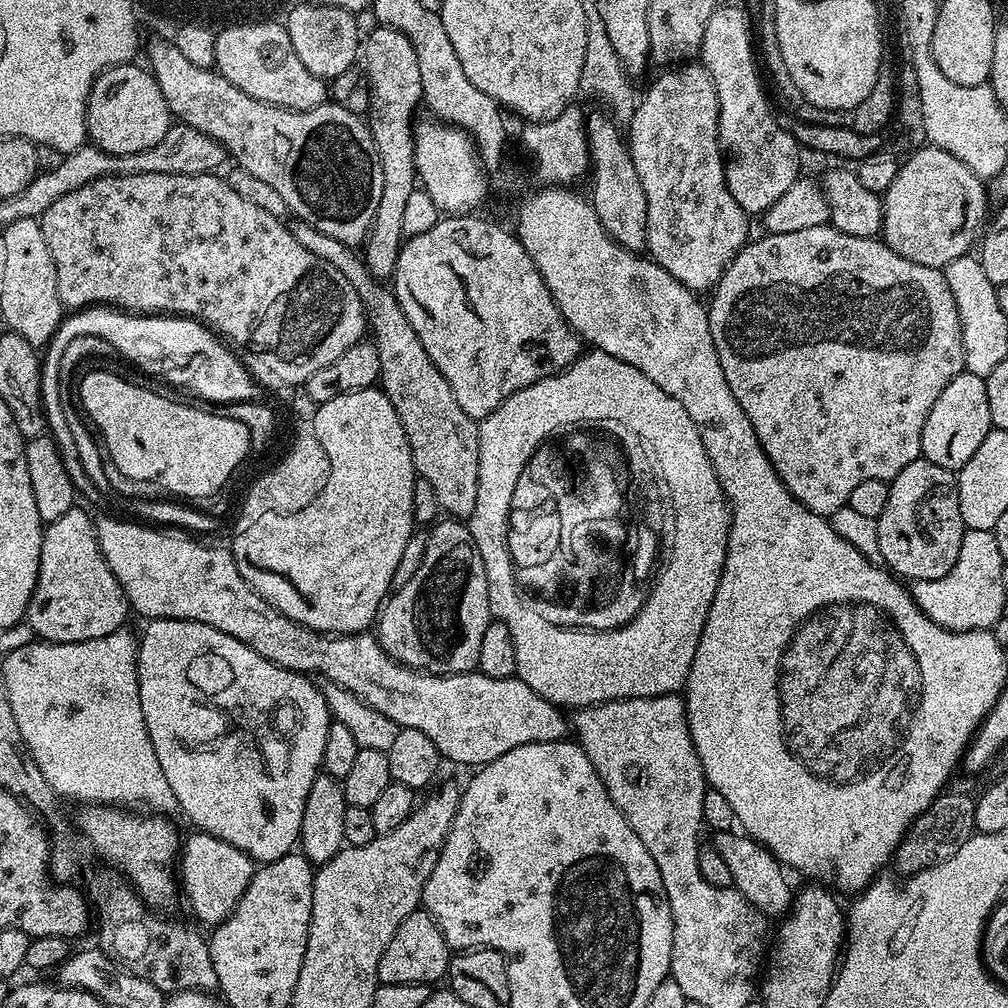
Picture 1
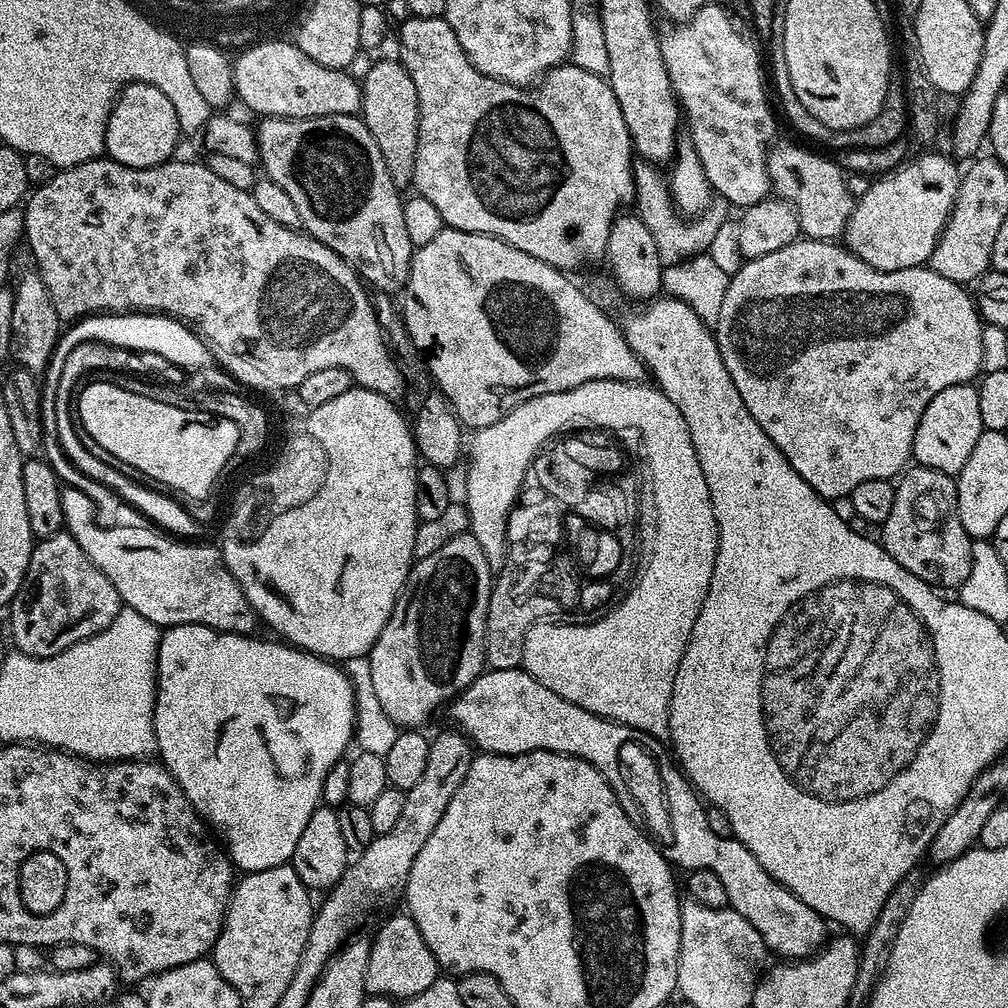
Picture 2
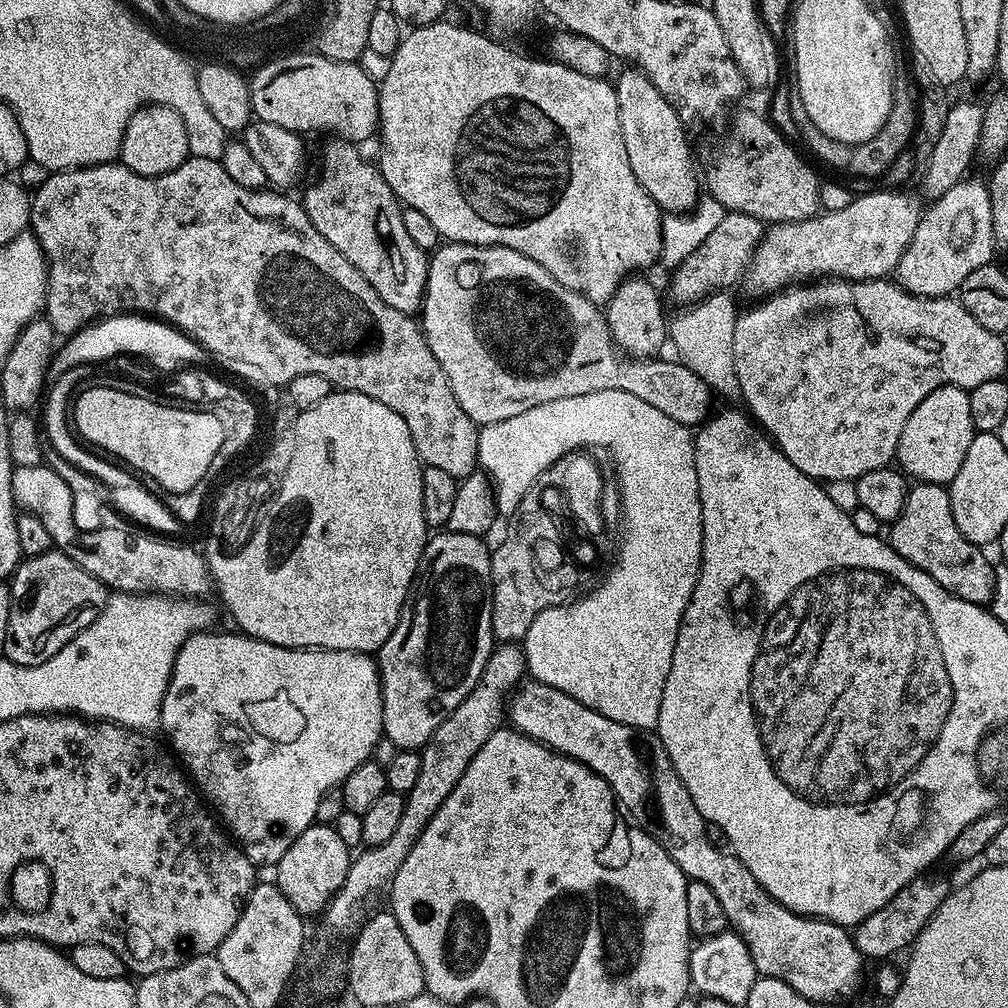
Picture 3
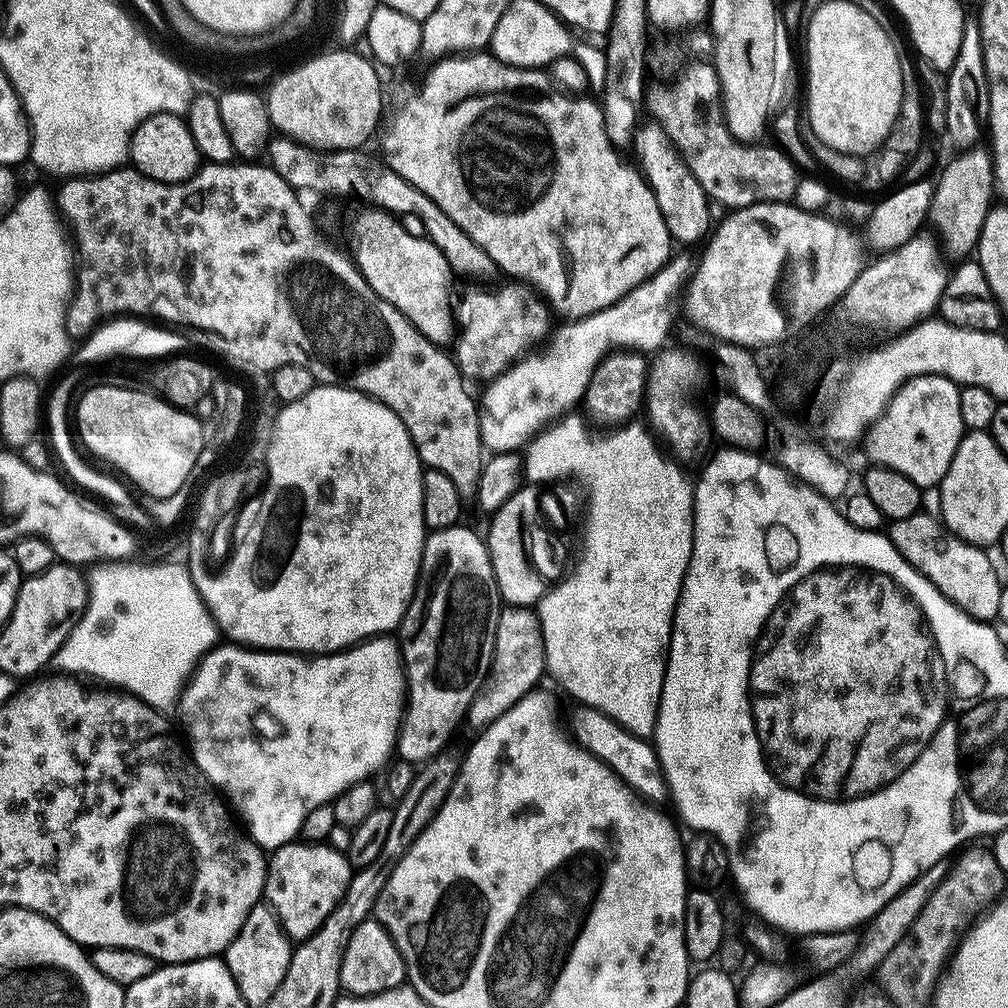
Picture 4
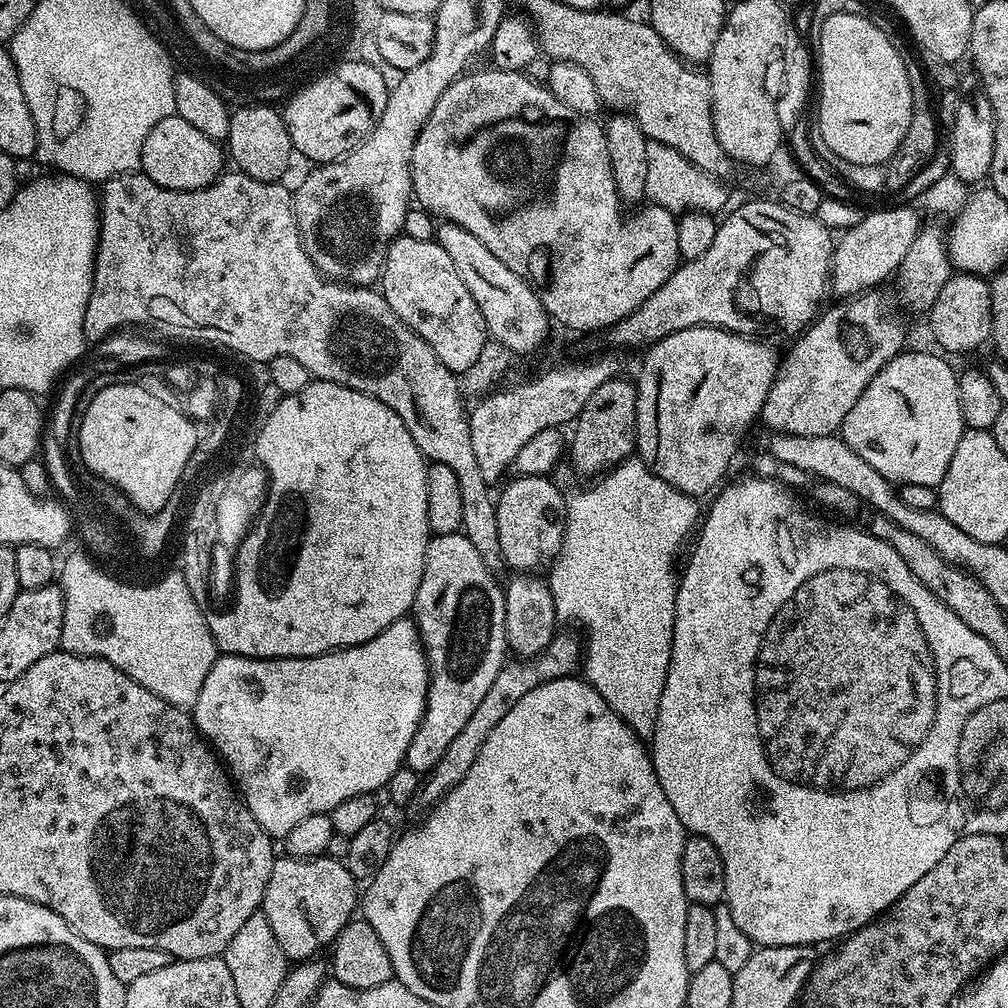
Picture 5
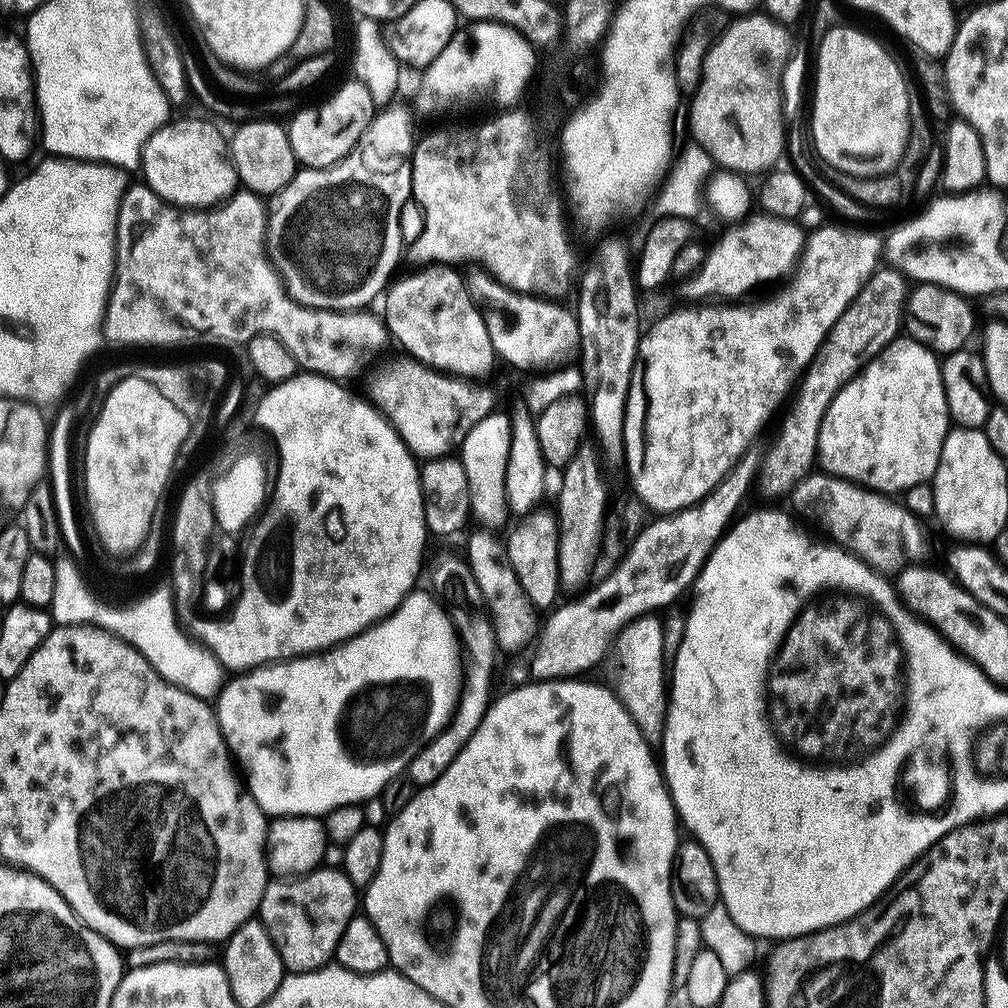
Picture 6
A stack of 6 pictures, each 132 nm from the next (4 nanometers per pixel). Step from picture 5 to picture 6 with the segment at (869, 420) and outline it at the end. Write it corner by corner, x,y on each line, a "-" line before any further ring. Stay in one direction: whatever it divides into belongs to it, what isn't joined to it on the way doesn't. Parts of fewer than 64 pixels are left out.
911,338
891,340
830,402
818,434
819,467
837,480
853,482
877,494
904,494
909,488
928,484
942,454
942,442
950,431
940,365
937,353
924,344

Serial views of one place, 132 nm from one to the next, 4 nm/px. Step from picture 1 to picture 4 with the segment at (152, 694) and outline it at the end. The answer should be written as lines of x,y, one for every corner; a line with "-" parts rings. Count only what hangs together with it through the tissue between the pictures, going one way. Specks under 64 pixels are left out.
373,638
346,648
342,652
309,656
294,652
253,650
247,646
228,647
232,648
223,648
223,646
213,648
196,665
195,672
185,684
184,691
180,693
178,713
180,712
180,720
184,723
184,732
188,735
187,743
190,745
190,755
199,766
200,773
208,779
208,783
216,789
217,793
226,797
227,803
234,809
235,815
239,817
242,824
242,819
244,819
243,827
246,829
247,835
252,837
252,841
265,850
275,850
283,844
295,841
300,836
300,827
306,814
310,814
310,810
323,804
331,804
347,788
365,783
389,763
388,755
393,755
396,747
396,738
400,735
400,721
406,703
402,652
397,641
392,638

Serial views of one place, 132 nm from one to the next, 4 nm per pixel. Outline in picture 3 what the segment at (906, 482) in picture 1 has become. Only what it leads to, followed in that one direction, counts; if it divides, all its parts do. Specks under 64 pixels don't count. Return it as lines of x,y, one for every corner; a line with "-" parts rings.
913,483
909,487
902,514
898,519
891,521
890,528
892,528
890,543
896,553
906,562
913,564
915,568
920,568
926,574
930,574
930,578
934,578
934,582
938,582
938,586
942,586
950,595
981,606
991,601
994,583
993,565
988,565
987,558
980,553
983,552
981,545
971,544
962,534
962,530
958,530
945,485

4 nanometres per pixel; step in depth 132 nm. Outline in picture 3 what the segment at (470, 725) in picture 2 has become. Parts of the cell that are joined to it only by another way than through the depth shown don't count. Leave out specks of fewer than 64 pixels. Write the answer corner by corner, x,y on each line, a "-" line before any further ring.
525,681
511,697
510,712
511,708
511,727
598,773
610,785
617,803
623,809
638,805
645,792
647,795
650,778
645,768
638,765
637,756
628,746
631,741
630,728
590,710
576,698
540,681

